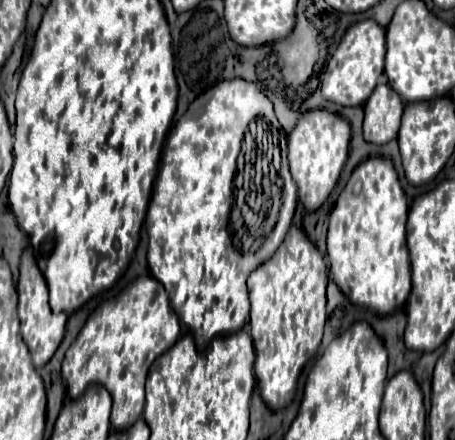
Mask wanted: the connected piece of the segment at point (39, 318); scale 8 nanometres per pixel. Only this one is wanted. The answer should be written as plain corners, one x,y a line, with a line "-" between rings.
31,250
23,252
21,258
21,266
19,266
19,284
17,284
17,292
19,292
19,318
21,318
21,336
25,340
25,344
29,346
29,352
33,356
33,364
35,368
43,368
51,356
55,354
55,350
59,348
63,334
65,334
65,324
67,324
67,314
53,314
49,308
49,292
47,292
47,284
45,278
31,254

